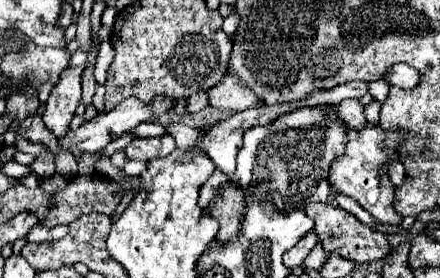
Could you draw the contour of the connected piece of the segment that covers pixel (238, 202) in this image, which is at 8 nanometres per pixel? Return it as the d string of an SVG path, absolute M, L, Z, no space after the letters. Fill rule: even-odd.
M222 171L216 173L202 185L199 192L198 205L210 211L218 223L220 231L216 239L220 243L232 243L242 235L242 217L246 215L246 199L236 185L232 185Z

